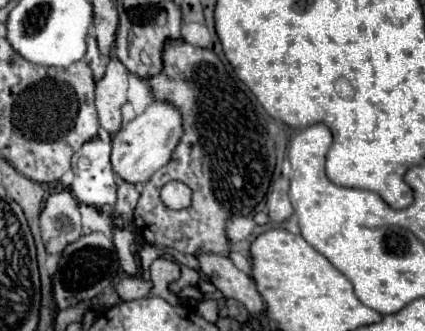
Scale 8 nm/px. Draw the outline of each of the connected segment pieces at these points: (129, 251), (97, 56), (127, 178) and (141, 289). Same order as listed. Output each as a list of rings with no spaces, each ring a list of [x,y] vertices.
[[[113,235],[113,243],[121,261],[121,267],[127,275],[137,275],[139,267],[135,261],[135,253],[133,253],[133,243],[135,243],[135,235]]]
[[[89,33],[89,39],[87,39],[87,55],[85,55],[85,59],[87,59],[87,63],[91,65],[95,79],[101,79],[101,77],[103,77],[103,71],[105,71],[107,59],[101,55],[93,33]]]
[[[153,101],[139,117],[125,123],[113,135],[113,149],[111,149],[113,173],[125,183],[133,183],[133,185],[147,183],[151,175],[169,161],[181,135],[183,135],[183,129],[181,129],[179,111],[169,103]]]
[[[123,277],[119,283],[113,285],[113,289],[123,301],[133,301],[145,297],[151,289],[151,283],[145,283],[141,277]]]

